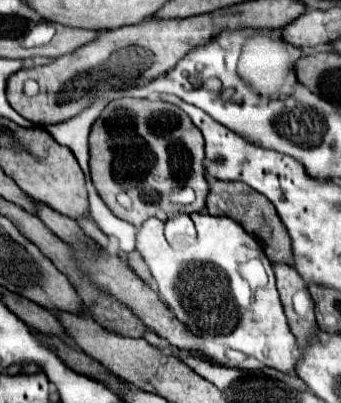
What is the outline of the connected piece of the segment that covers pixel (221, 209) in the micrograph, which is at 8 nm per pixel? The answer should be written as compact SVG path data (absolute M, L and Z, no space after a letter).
M214 180L210 184L210 192L208 192L208 198L206 198L206 210L210 214L216 214L216 216L228 216L232 220L236 220L238 224L244 226L244 230L252 236L258 238L258 242L264 246L262 250L266 252L266 256L270 258L270 262L286 262L286 264L292 264L292 250L290 250L290 238L286 232L278 232L276 228L282 228L278 226L276 222L276 212L274 212L274 206L268 204L268 198L266 196L260 196L256 190L248 188L244 182L222 182L222 180Z

